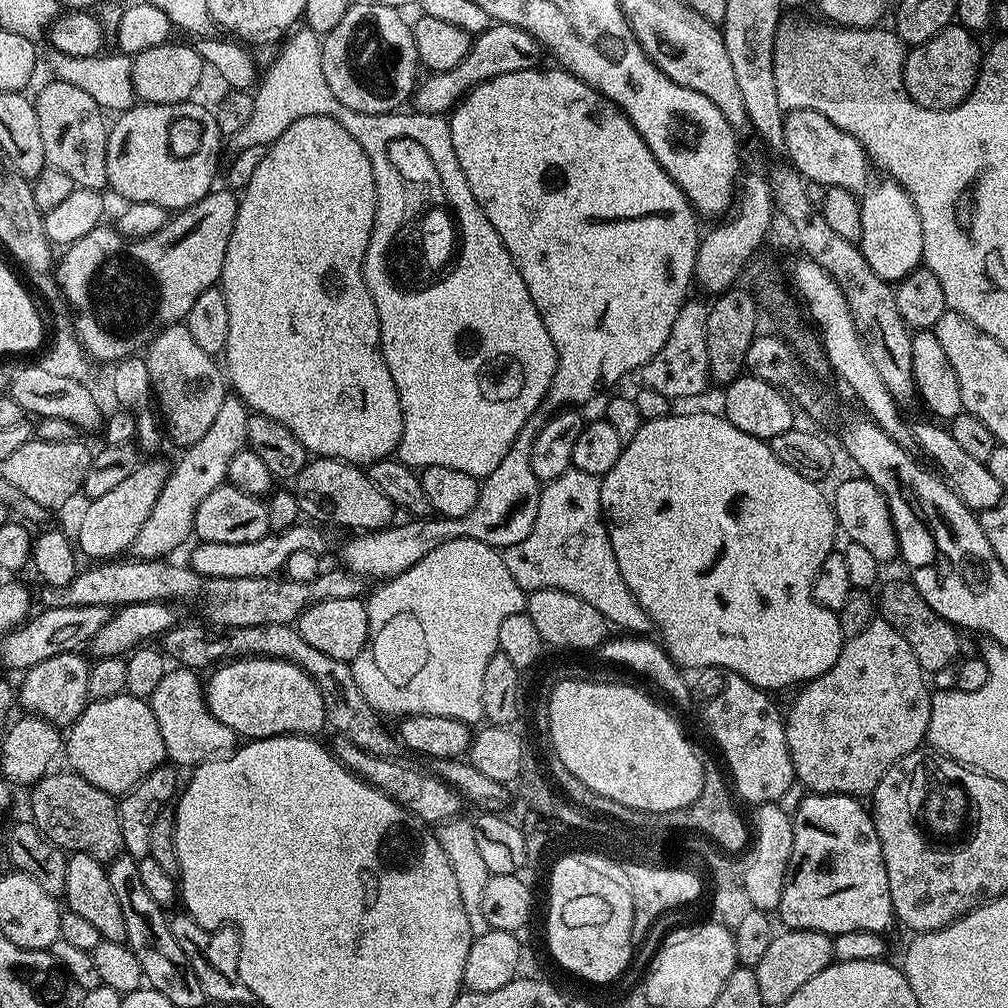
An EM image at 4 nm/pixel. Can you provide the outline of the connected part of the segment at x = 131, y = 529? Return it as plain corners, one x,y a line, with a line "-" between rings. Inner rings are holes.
154,458
149,460
152,461
137,464
134,474
129,474
114,490
102,494
102,498
87,501
88,509
80,516
80,529
74,532
74,540
79,551
89,556
89,561
107,562
123,557
131,549
134,538
138,538
142,522
150,518
154,502
158,502
158,494
162,494
162,486
168,480
169,469

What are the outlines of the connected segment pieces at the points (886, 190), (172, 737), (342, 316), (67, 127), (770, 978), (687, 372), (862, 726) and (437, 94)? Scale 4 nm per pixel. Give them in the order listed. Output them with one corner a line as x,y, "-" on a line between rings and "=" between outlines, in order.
794,110
784,118
783,151
788,151
787,159
793,168
799,170
805,181
813,180
829,188
845,188
850,190
860,201
862,210
862,238
859,246
866,262
870,262
870,270
878,274
878,278
889,282
899,282
906,274
921,267
924,259
922,250
922,222
918,218
918,210
906,194
906,190
897,180
881,174
868,158
868,151
850,134
846,134
830,118
818,114
818,110
=
173,667
164,675
162,682
158,682
150,697
154,718
158,718
158,730
162,730
166,757
176,766
195,766
218,756
227,756
238,744
236,732
214,718
212,709
208,707
205,685
196,676
199,675
193,669
=
315,114
298,118
298,122
290,125
273,144
267,145
262,162
258,162
258,170
254,170
250,182
242,190
218,285
224,291
226,310
230,314
230,335
226,337
222,360
226,365
226,380
231,391
253,413
282,422
282,426
286,426
286,430
290,430
290,434
294,434
313,457
344,460
357,466
367,466
375,460
391,457
399,449
404,425
398,386
394,386
394,378
390,378
390,370
380,349
378,310
364,277
366,250
370,246
372,231
376,229
376,201
376,179
366,150
362,150
362,146
358,146
358,142
352,140
348,131
334,118
=
49,80
49,84
34,96
44,159
51,167
62,170
62,174
70,174
77,188
103,189
108,183
106,150
110,131
109,121
104,121
105,109
94,102
86,90
78,90
78,86
70,86
70,82
=
788,928
783,931
777,931
773,935
762,962
758,962
755,966
758,990
762,993
762,1002
765,1006
778,1006
782,1002
786,1002
786,998
790,998
790,994
794,994
794,990
806,986
806,982
810,982
810,978
814,978
814,974
822,974
822,970
826,970
826,966
834,963
832,954
833,937
829,936
827,932
806,930
805,928
=
685,302
682,310
678,314
678,318
674,320
674,330
670,330
670,338
666,338
666,346
662,346
662,350
658,350
658,354
654,354
654,358
650,358
650,362
646,362
639,370
640,384
650,390
658,390
658,394
666,394
669,401
684,400
687,396
700,396
707,390
710,385
710,373
708,371
708,350
706,348
706,318
708,317
709,305
692,304
693,302
=
883,618
872,620
862,634
847,637
838,654
838,662
834,662
826,674
803,685
797,691
800,693
792,709
789,712
787,709
784,729
796,780
812,794
871,797
886,770
925,743
930,726
932,692
924,679
924,667
918,658
914,658
910,642
906,642
906,638
902,638
902,634
=
499,22
489,23
487,30
473,39
466,58
462,58
462,62
458,62
454,70
433,72
425,75
425,80
423,77
422,83
414,92
415,111
435,116
451,113
452,109
482,82
498,78
502,74
514,74
537,67
541,63
540,56
542,57
542,49
539,42
526,30

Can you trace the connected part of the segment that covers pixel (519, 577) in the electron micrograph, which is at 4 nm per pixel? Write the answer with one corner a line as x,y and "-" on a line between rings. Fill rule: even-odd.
573,467
569,468
567,472
563,472
558,478
547,481
540,490
538,518
534,518
534,530
530,530
530,534
526,534
526,538
522,538
522,542
518,542
518,546
503,549
502,555
506,562
506,570
510,570
510,575
514,578
514,582
518,582
518,586
523,588
525,593
546,590
547,588
550,590
562,590
566,594
574,594
578,598
590,602
590,606
594,606
594,610
598,610
598,614
602,614
609,625
616,627
617,624
620,627
617,629
628,634
648,634
654,628
652,619
646,614
646,610
642,610
638,598
634,598
634,594
630,594
630,586
626,586
626,578
622,578
622,574
618,570
618,558
614,558
614,546
610,542
610,534
608,533
608,526
604,522
604,511
600,501
600,482
601,477
586,474
582,470

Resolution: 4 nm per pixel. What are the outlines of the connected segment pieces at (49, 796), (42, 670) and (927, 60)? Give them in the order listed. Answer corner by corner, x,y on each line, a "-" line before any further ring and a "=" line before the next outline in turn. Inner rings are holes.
49,771
31,785
32,823
38,825
42,834
50,838
50,842
63,848
65,853
90,854
101,862
107,862
121,855
124,852
124,843
122,822
118,818
120,805
117,797
98,790
98,786
86,782
86,778
82,778
74,771
56,771
=
63,652
62,654
54,654
54,658
46,658
46,662
38,662
30,669
27,669
23,673
24,681
20,684
20,700
18,696
18,704
24,707
23,711
25,713
40,716
44,720
49,720
52,724
57,726
71,726
72,723
75,722
76,719
82,714
82,710
86,707
86,705
90,702
90,697
88,695
88,683
90,682
90,664
89,661
83,660
83,655
80,652
=
949,26
940,31
934,38
930,38
925,44
917,44
905,55
904,58
904,85
914,98
918,106
928,108
932,112
941,112
947,108
956,108
970,94
974,82
980,73
982,48
976,45
977,37
963,26

